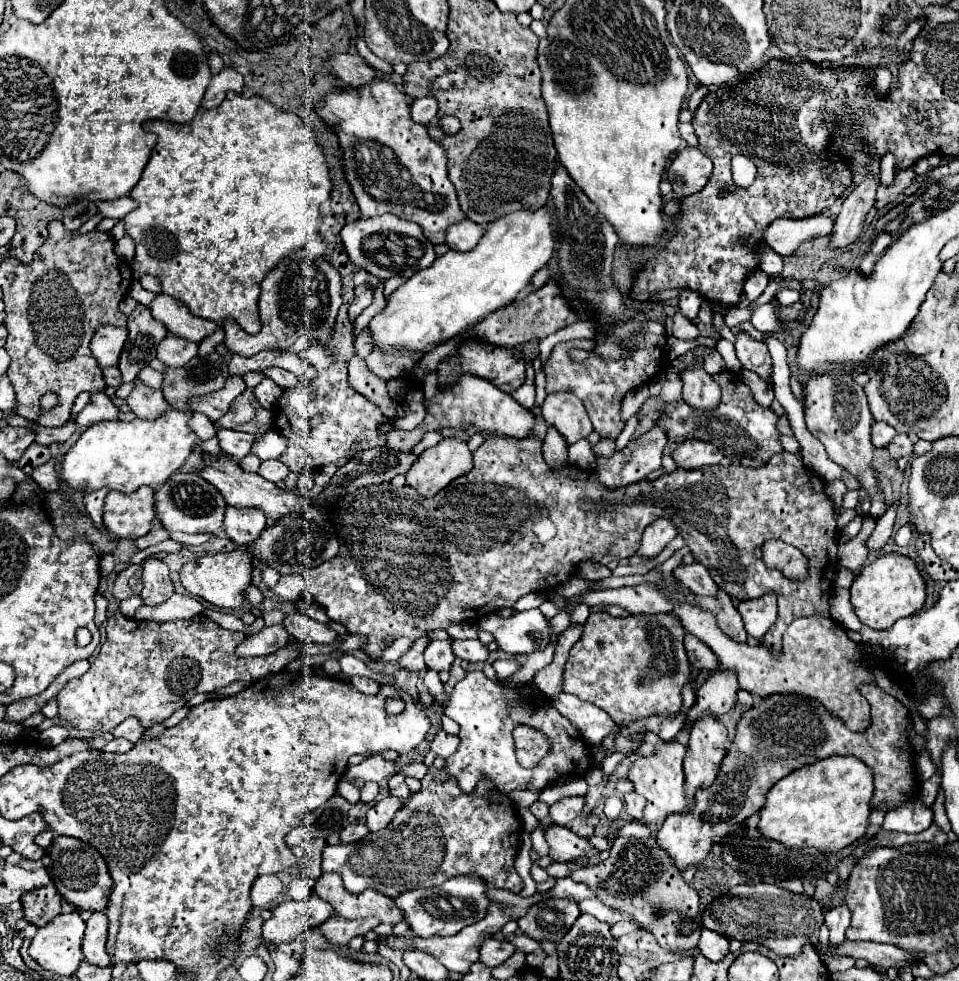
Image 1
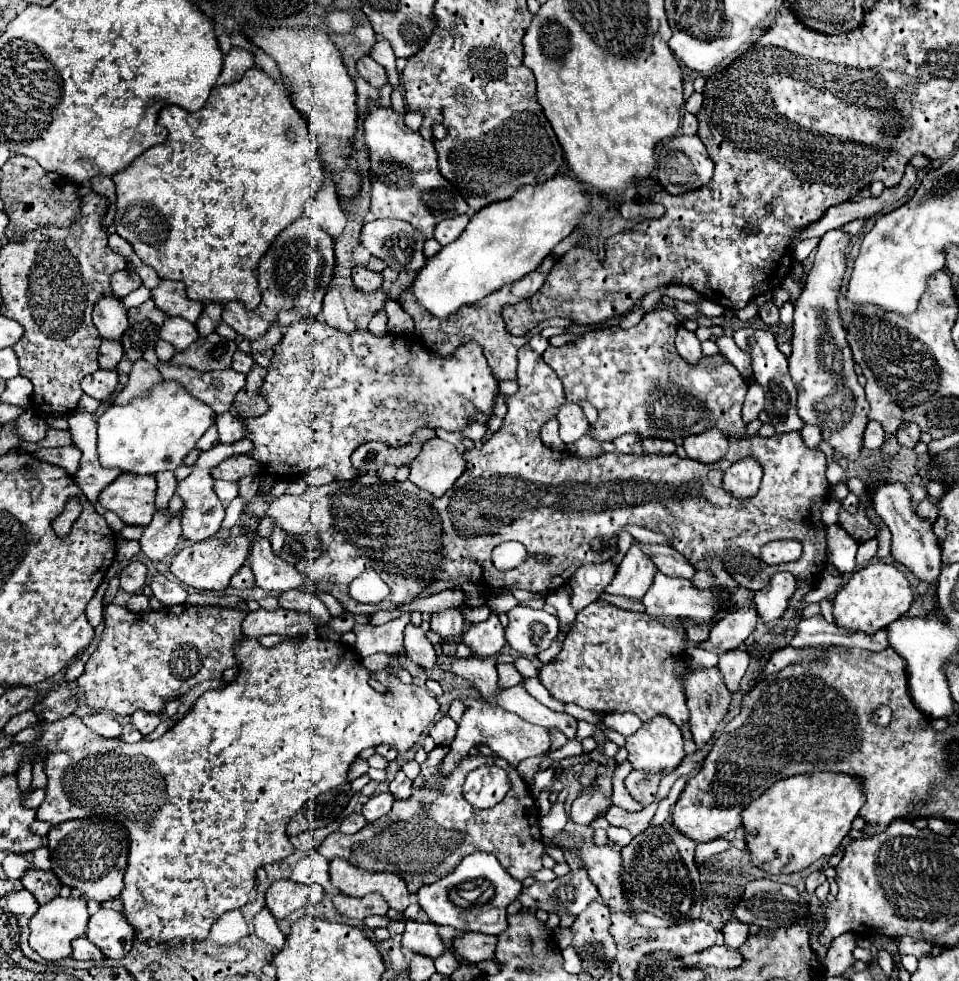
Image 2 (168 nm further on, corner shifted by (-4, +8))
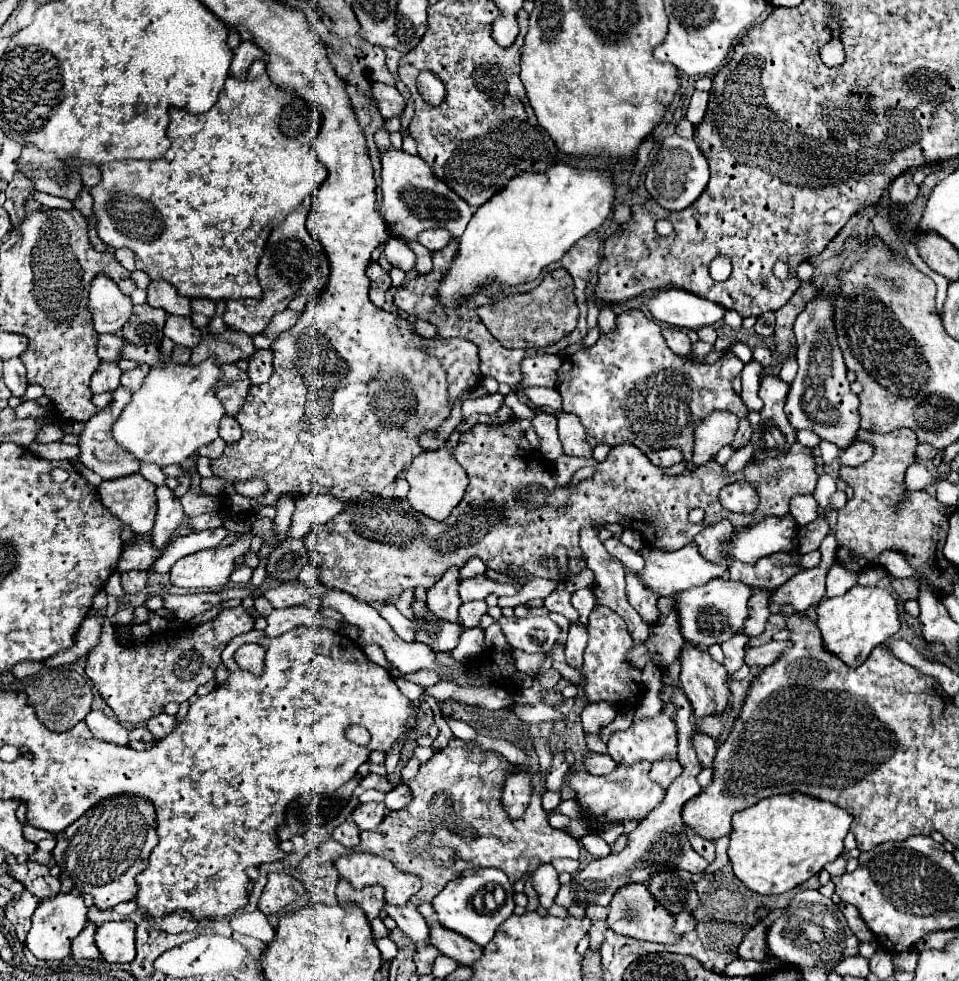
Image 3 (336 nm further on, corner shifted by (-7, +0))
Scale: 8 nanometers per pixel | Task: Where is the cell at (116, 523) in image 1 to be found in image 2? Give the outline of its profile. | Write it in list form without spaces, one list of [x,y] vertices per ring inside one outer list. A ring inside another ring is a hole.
[[[122,474],[100,494],[100,504],[114,512],[124,524],[148,526],[156,512],[156,478],[140,478],[136,474]]]

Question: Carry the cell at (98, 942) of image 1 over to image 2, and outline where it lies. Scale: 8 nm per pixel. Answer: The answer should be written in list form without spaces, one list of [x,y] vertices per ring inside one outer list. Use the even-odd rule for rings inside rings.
[[[102,906],[96,914],[90,916],[86,938],[96,944],[106,958],[120,960],[132,948],[134,930],[128,926],[120,912]]]

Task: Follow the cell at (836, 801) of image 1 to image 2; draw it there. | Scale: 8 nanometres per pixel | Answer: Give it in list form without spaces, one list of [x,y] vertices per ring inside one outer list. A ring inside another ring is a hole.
[[[810,772],[776,782],[742,812],[746,842],[756,866],[768,874],[788,874],[822,856],[832,856],[852,830],[852,820],[864,802],[862,780],[852,774]]]

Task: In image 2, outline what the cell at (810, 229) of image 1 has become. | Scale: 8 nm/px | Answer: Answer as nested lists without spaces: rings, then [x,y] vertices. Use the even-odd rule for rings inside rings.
[[[912,164],[906,166],[906,174],[902,178],[902,182],[894,188],[886,188],[878,198],[874,196],[868,196],[868,198],[862,198],[862,200],[850,200],[850,202],[844,202],[844,204],[838,204],[838,206],[832,206],[820,220],[816,220],[816,224],[812,222],[810,226],[804,226],[800,228],[794,238],[792,238],[792,244],[790,248],[794,248],[798,242],[802,240],[808,240],[808,238],[820,238],[824,236],[828,230],[834,230],[834,228],[840,228],[856,218],[870,218],[878,212],[882,212],[886,206],[890,206],[892,202],[900,200],[916,182],[916,170]]]

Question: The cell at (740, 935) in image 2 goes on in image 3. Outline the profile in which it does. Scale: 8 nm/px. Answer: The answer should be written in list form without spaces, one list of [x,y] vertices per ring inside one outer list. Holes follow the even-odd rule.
[[[759,922],[755,928],[749,930],[747,938],[739,946],[739,956],[745,960],[755,960],[755,962],[763,962],[771,958],[769,948],[767,948],[767,924],[765,922]]]

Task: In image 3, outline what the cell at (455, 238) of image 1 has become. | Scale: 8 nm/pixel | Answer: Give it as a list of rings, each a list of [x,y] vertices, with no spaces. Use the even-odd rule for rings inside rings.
[[[429,228],[429,230],[423,230],[417,234],[417,242],[421,246],[425,246],[429,252],[443,248],[449,240],[451,240],[451,234],[447,234],[447,230],[439,230],[439,228]]]

